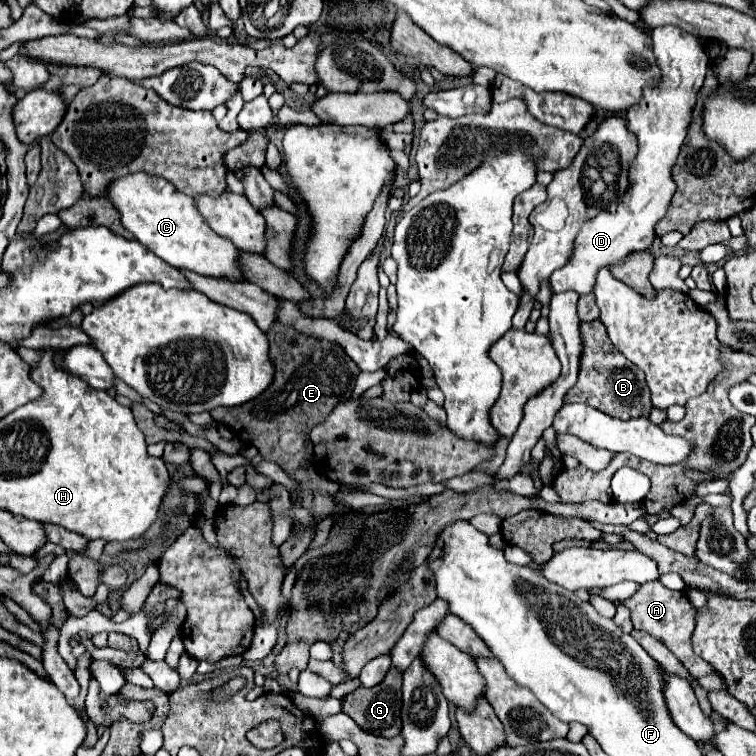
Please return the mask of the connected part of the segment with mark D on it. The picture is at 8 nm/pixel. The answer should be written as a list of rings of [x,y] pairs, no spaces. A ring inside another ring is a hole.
[[[664,25],[652,29],[652,41],[654,55],[662,71],[662,81],[646,87],[640,105],[626,113],[628,127],[638,139],[638,155],[630,167],[628,191],[618,203],[616,213],[598,213],[596,219],[590,219],[586,225],[582,225],[582,231],[574,243],[570,265],[554,271],[550,277],[554,291],[574,289],[580,295],[590,293],[594,287],[594,275],[600,267],[620,263],[632,251],[650,249],[654,239],[654,225],[666,213],[666,207],[676,191],[670,169],[676,163],[678,151],[686,139],[692,107],[696,105],[696,95],[704,83],[708,57],[700,39],[692,33],[684,33],[680,27]]]

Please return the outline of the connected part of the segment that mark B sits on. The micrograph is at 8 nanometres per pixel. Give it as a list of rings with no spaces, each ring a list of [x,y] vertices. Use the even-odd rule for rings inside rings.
[[[602,321],[580,323],[582,335],[582,357],[580,357],[580,373],[574,387],[566,393],[564,403],[586,403],[604,411],[610,417],[618,419],[632,419],[632,417],[648,417],[652,403],[650,391],[644,381],[644,373],[630,363],[608,339],[606,327]]]

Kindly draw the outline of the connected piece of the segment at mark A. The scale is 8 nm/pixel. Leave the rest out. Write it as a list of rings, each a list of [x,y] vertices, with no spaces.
[[[650,581],[646,585],[640,587],[640,591],[636,595],[632,595],[630,599],[624,601],[624,605],[630,609],[632,613],[632,623],[634,629],[642,629],[646,633],[650,633],[654,639],[662,641],[680,661],[682,665],[690,671],[690,675],[694,675],[696,679],[714,673],[714,669],[700,657],[696,657],[690,649],[690,633],[696,625],[696,615],[698,609],[694,609],[686,597],[686,593],[682,591],[672,591],[666,589],[660,581]]]

